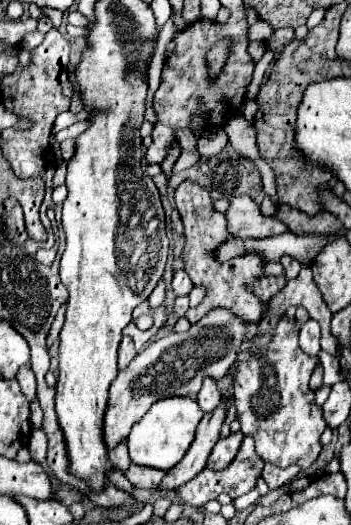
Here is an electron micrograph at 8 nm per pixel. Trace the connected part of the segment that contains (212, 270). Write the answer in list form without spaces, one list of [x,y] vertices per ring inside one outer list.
[[[183,180],[179,188],[175,190],[175,206],[183,218],[185,224],[185,252],[183,252],[183,270],[189,274],[193,284],[205,284],[207,296],[197,308],[189,308],[185,312],[185,318],[195,324],[199,322],[207,312],[215,308],[227,308],[233,316],[255,322],[261,316],[259,304],[255,304],[255,298],[251,296],[251,280],[257,280],[261,276],[261,268],[265,260],[259,260],[259,256],[241,256],[239,260],[227,260],[227,264],[219,264],[217,260],[211,260],[211,248],[219,244],[219,240],[227,240],[227,220],[223,220],[223,214],[213,210],[213,200],[205,188],[201,188],[193,180]]]

